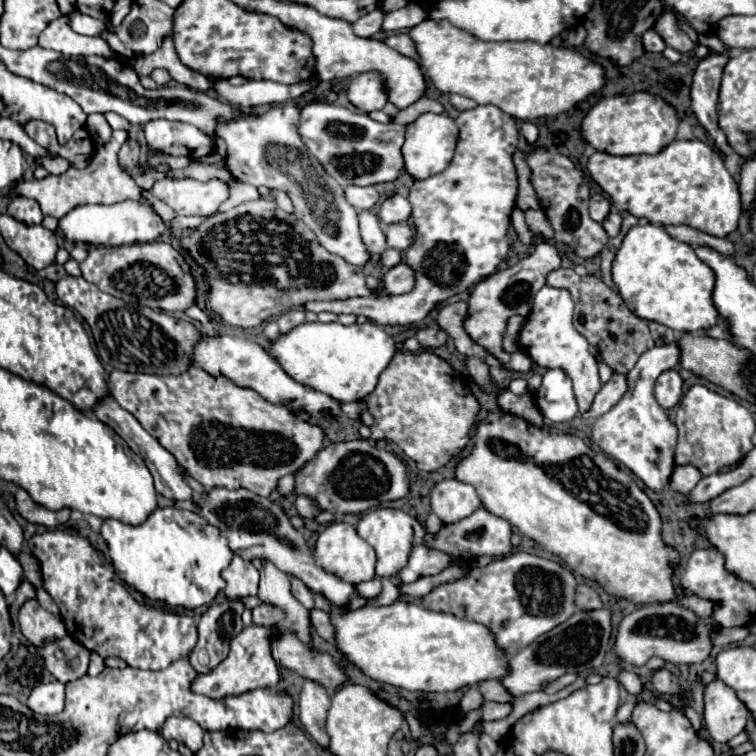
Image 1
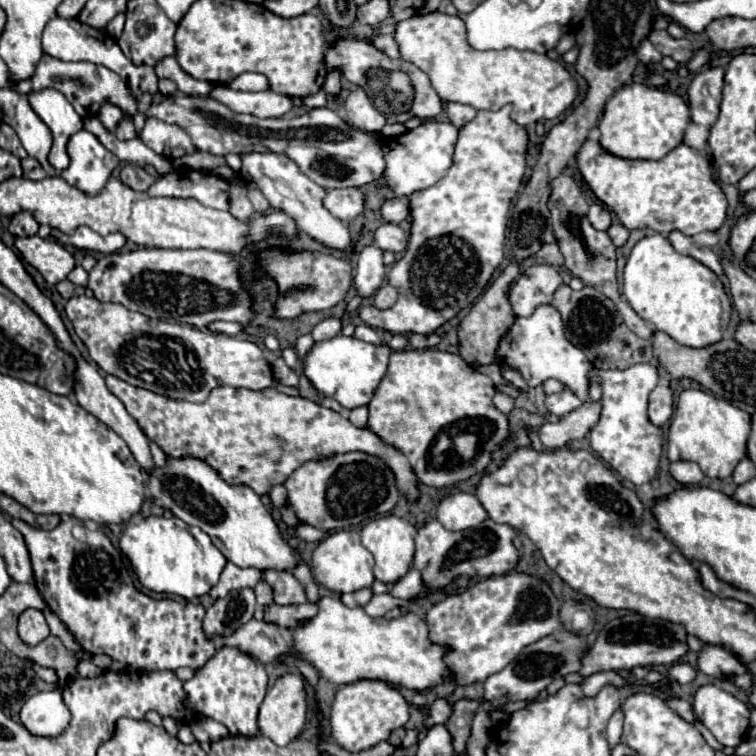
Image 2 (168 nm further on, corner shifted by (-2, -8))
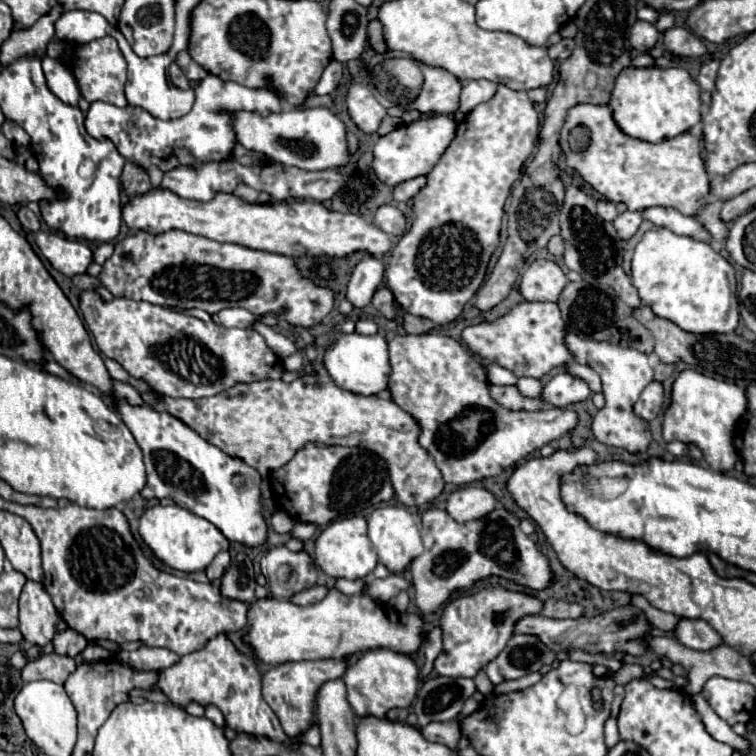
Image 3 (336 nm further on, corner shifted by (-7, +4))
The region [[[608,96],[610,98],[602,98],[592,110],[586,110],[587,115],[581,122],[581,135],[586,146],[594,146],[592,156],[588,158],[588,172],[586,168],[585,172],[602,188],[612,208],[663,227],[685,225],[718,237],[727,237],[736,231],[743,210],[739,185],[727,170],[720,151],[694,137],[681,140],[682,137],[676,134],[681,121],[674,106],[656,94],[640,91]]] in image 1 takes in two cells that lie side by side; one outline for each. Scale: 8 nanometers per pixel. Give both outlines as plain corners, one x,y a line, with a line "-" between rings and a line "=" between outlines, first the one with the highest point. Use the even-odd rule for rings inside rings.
632,92
631,94
608,94
602,98
581,122
581,135
586,146
592,150
613,154
613,156
631,156
640,154
654,155
679,137
676,134
681,121
676,116
674,106
662,100
656,94
=
682,137
674,139
670,142
668,146
665,146
663,150
658,152
658,154
640,154
631,156
613,156
613,154
607,154
606,152
592,151
592,156
588,158
588,172
585,168
587,176
591,177
600,188
602,188
603,194
605,194
611,202
612,208
619,211
619,213
629,213
630,215
639,218
646,218
649,223
656,225
663,225
663,227
668,225
685,225
690,226
690,228
695,228
695,230
700,230
700,232
707,232
707,234
712,234
718,237
727,237
731,232
737,230
738,221
743,210
743,205
741,202
741,195
739,192
739,185
734,182
733,176
731,176
729,170
727,170
724,162
725,160
721,157
720,151
715,148
715,146
710,146
708,143
700,141
694,137
692,140
681,140

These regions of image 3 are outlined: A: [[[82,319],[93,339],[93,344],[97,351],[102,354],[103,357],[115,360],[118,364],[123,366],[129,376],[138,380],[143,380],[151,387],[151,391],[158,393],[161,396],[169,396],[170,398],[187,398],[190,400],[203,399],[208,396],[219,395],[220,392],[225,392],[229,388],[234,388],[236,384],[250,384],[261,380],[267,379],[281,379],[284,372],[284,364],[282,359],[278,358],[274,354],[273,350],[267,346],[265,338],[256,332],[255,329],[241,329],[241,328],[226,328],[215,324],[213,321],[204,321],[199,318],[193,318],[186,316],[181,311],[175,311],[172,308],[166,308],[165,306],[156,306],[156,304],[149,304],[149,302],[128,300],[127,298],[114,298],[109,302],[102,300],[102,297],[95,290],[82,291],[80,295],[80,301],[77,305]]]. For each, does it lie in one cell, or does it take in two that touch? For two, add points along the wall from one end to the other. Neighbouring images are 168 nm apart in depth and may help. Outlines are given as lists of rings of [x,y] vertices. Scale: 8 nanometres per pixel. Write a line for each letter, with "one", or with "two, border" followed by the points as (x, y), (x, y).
A: one

